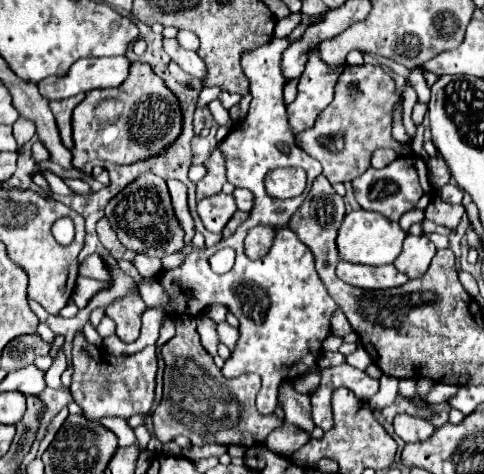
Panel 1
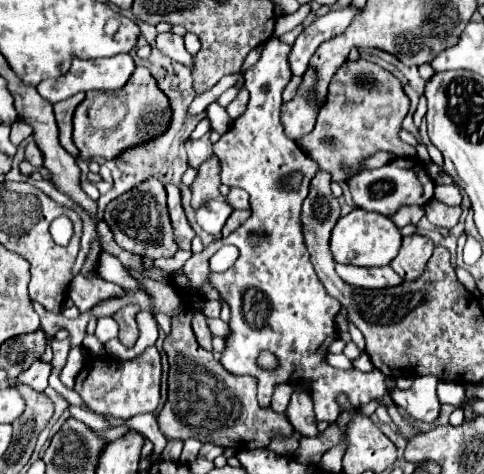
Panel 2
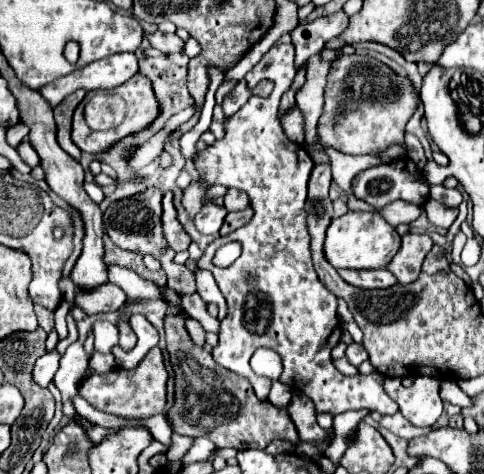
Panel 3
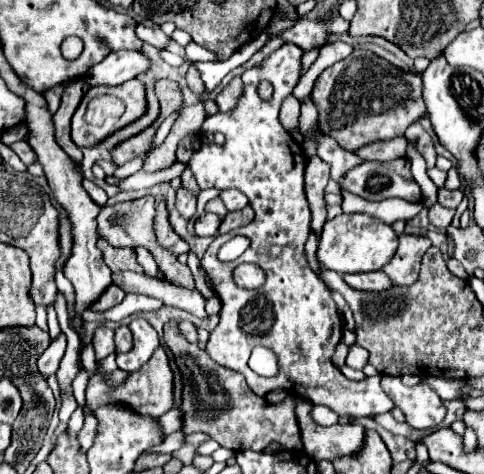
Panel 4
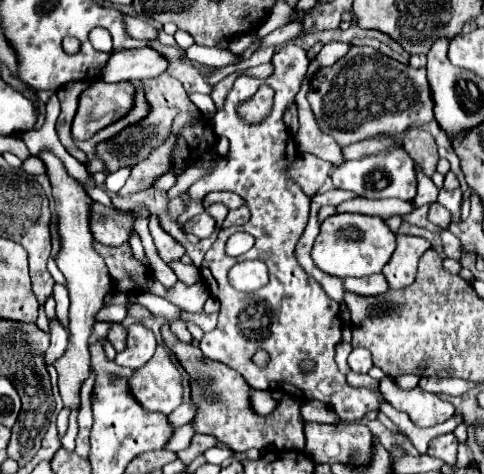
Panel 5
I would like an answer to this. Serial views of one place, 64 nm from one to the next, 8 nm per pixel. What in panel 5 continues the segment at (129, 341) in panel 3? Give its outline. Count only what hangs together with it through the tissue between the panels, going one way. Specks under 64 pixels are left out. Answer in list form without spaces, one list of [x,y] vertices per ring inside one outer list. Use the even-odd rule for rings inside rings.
[[[114,322],[108,330],[108,338],[110,338],[110,344],[120,352],[126,342],[126,328],[120,322]]]

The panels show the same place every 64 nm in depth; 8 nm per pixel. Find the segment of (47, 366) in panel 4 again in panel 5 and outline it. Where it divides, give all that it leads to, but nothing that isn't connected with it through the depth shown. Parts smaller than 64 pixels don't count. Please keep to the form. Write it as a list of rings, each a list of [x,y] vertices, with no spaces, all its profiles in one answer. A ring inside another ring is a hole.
[[[58,316],[50,322],[50,348],[44,354],[46,356],[46,364],[52,364],[56,360],[56,356],[60,356],[60,352],[64,352],[68,342],[68,334],[66,328],[62,326],[62,322],[58,320]]]

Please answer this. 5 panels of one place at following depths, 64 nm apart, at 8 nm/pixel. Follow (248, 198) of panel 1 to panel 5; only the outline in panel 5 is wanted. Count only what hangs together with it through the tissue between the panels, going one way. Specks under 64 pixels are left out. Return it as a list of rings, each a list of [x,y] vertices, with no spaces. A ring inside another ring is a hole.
[[[210,192],[210,194],[202,200],[204,206],[210,206],[210,204],[214,204],[214,202],[220,202],[220,204],[224,204],[224,206],[230,208],[230,210],[240,208],[240,206],[244,204],[244,200],[242,200],[240,196],[236,196],[234,192]]]

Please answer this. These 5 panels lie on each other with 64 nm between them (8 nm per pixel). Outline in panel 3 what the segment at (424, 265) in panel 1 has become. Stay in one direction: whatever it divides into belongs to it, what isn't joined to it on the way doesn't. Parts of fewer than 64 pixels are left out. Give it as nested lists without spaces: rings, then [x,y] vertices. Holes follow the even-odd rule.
[[[408,232],[402,236],[402,246],[386,268],[396,276],[398,284],[412,284],[418,278],[422,260],[430,252],[430,248],[432,240],[428,234]]]

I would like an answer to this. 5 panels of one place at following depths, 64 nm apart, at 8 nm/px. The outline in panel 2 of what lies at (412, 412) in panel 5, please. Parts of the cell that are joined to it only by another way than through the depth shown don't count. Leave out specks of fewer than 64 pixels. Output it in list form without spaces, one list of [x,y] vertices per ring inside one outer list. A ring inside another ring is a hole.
[[[418,376],[412,388],[402,390],[396,384],[390,388],[392,400],[408,412],[408,416],[416,422],[434,422],[440,414],[440,400],[436,394],[436,376]]]

